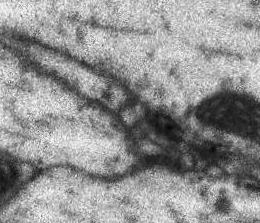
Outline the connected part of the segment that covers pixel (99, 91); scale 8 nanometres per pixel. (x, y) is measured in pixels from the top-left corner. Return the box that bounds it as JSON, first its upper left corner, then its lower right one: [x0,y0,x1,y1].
[19,42,131,112]

